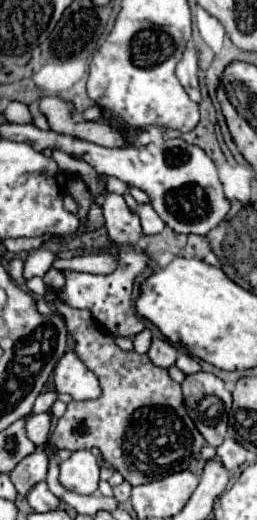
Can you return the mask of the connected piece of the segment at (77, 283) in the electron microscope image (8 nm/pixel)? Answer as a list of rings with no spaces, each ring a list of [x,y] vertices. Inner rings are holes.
[[[108,194],[106,202],[102,204],[104,208],[104,218],[106,218],[106,232],[108,240],[116,246],[118,250],[118,266],[110,274],[90,274],[90,272],[74,272],[74,270],[64,270],[66,284],[60,288],[60,298],[72,306],[72,308],[84,308],[90,310],[94,320],[100,322],[104,328],[108,328],[110,334],[134,338],[138,332],[144,330],[144,322],[136,314],[132,306],[132,290],[134,290],[134,280],[136,276],[150,266],[150,254],[140,248],[140,240],[144,236],[140,218],[136,212],[128,208],[124,198],[120,194]]]

